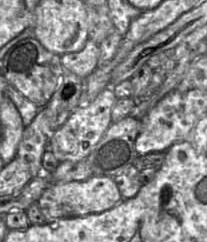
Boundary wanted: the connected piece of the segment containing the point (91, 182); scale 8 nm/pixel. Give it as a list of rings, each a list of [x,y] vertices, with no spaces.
[[[90,176],[83,181],[51,183],[37,201],[46,223],[62,218],[72,218],[97,214],[112,209],[122,201],[122,197],[113,178],[108,176]]]

